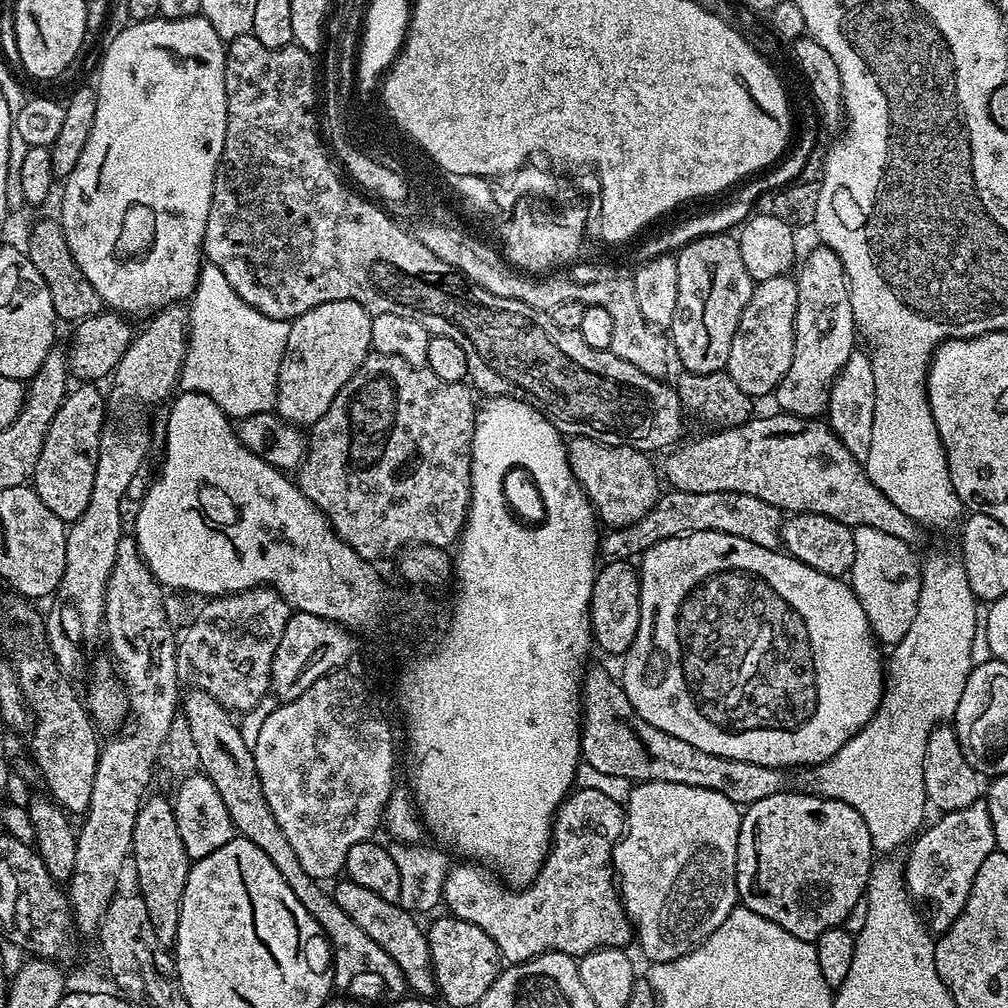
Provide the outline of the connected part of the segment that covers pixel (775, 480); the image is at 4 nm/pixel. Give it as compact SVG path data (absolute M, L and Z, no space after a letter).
M757 415L744 424L713 431L713 436L704 436L701 440L686 445L685 448L677 447L669 451L665 455L669 456L664 460L664 468L662 464L662 476L667 487L690 494L719 492L750 494L750 498L762 498L762 502L770 502L770 506L780 509L784 514L797 512L826 514L826 518L834 518L851 529L874 527L875 530L886 531L887 534L900 538L908 545L916 544L915 540L922 532L921 525L906 514L902 514L902 510L898 510L898 506L894 506L894 502L890 502L890 498L886 498L886 494L882 494L882 490L878 490L878 486L870 482L863 463L850 454L827 423L816 418L775 415Z

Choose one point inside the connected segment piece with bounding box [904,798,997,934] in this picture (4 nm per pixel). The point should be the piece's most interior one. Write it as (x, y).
(941, 864)

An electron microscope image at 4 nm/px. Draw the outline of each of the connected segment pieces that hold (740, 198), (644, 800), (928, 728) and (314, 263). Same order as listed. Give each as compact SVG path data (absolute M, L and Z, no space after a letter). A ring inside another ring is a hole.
M811 103L802 105L800 109L798 107L795 109L794 128L798 133L794 140L794 147L787 153L786 158L781 159L775 167L763 173L763 176L765 175L764 184L762 181L756 179L753 179L751 182L741 183L739 187L731 193L733 196L730 197L725 204L720 204L717 208L710 209L709 212L700 212L697 216L688 216L685 220L680 220L677 224L670 225L665 232L658 233L657 236L645 246L645 253L643 255L651 258L653 256L675 254L679 252L680 249L685 248L690 242L694 242L703 236L713 236L719 232L731 233L733 230L739 229L740 225L743 224L749 216L753 215L756 207L756 200L766 191L766 189L782 188L786 184L793 183L793 181L799 177L796 175L803 170L804 163L807 162L808 155L811 154L812 147L816 144L816 128L818 129L818 117L816 115L815 107L813 107ZM795 144L796 149L794 149ZM752 182L753 184L748 184Z
M649 780L640 782L633 787L626 803L626 827L620 841L612 850L612 867L615 879L618 881L618 895L624 905L625 913L634 925L634 940L644 951L645 961L661 964L667 960L677 960L679 956L685 956L691 948L697 948L705 938L714 934L722 922L734 909L738 907L736 894L736 863L738 862L738 834L740 833L741 809L730 798L726 798L721 792L695 788L694 786L682 786L674 782L658 782Z
M944 556L924 560L922 577L923 587L928 590L922 591L918 598L917 613L905 637L891 649L892 660L890 656L886 664L886 691L879 710L862 731L853 734L829 760L815 767L816 781L811 788L815 795L841 800L858 810L862 822L866 822L866 830L870 830L872 847L880 854L895 853L892 851L905 843L904 848L921 831L928 804L924 789L928 735L941 723L940 716L955 717L958 702L962 702L962 690L966 690L966 678L974 665L993 659L991 635L987 631L976 633L978 601L970 590L963 563L951 564Z
M250 34L227 41L226 51L228 53L226 58L228 125L226 126L224 155L216 174L216 185L212 191L212 205L210 206L208 225L204 235L204 256L207 263L218 266L218 270L222 270L222 274L226 274L226 282L230 282L230 286L234 286L234 290L244 302L254 306L254 310L258 310L270 318L289 322L302 314L306 314L314 306L326 302L342 302L343 300L358 302L358 306L362 306L373 316L387 312L402 314L403 316L415 314L423 319L424 328L429 334L454 338L454 342L458 342L458 346L462 346L462 350L466 350L466 362L468 363L468 375L471 383L477 389L480 387L484 391L485 397L512 396L515 400L522 400L524 403L532 405L537 412L541 412L544 419L552 423L556 431L565 437L585 436L610 446L630 446L634 450L649 454L656 454L659 448L671 449L677 443L675 440L680 436L680 427L683 426L684 420L686 421L686 413L681 408L680 399L671 383L650 374L642 374L642 370L638 370L638 366L630 366L630 362L618 358L611 350L586 346L586 342L578 330L562 330L558 326L554 326L551 315L545 309L526 306L526 302L518 302L514 298L498 298L498 294L490 294L490 290L473 284L461 272L457 272L446 262L442 262L442 258L438 258L438 254L430 254L430 250L426 250L426 246L416 243L409 233L407 236L378 205L363 200L358 193L351 192L344 185L345 177L339 172L340 177L332 169L334 160L329 149L319 143L316 138L316 132L321 121L316 117L316 108L318 112L318 76L316 80L316 64L312 61L315 60L313 53L302 50L295 42L281 48L262 46L262 42L258 42L258 38L254 38Z

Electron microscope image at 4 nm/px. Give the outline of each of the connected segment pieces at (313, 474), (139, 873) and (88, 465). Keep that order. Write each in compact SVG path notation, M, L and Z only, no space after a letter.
M373 351L362 362L362 366L358 366L350 382L346 382L346 386L338 390L334 402L330 402L330 410L322 414L318 423L311 425L310 435L307 437L308 451L295 473L295 483L300 485L301 494L311 502L316 511L324 513L324 517L336 531L336 537L351 546L363 560L376 562L379 556L395 557L401 548L406 548L409 544L429 544L447 549L459 541L464 522L468 519L468 502L472 485L470 482L472 443L478 411L477 401L472 401L471 391L473 392L473 389L464 382L458 384L442 382L442 378L438 378L438 374L434 374L426 366L411 364L397 356Z
M149 795L138 810L138 818L134 822L134 834L132 835L131 863L136 863L136 884L138 894L146 902L146 914L150 914L150 926L154 926L154 935L160 945L171 949L176 943L178 934L178 918L182 910L182 894L186 890L186 878L190 861L186 854L186 846L182 846L182 834L178 834L178 822L176 810L171 799L164 796Z
M84 382L76 387L64 397L58 414L54 414L54 422L50 422L50 430L42 442L42 454L38 454L34 477L38 498L46 502L50 514L65 522L74 522L84 513L86 506L90 506L98 466L100 432L106 415L105 393L100 393L95 383Z

